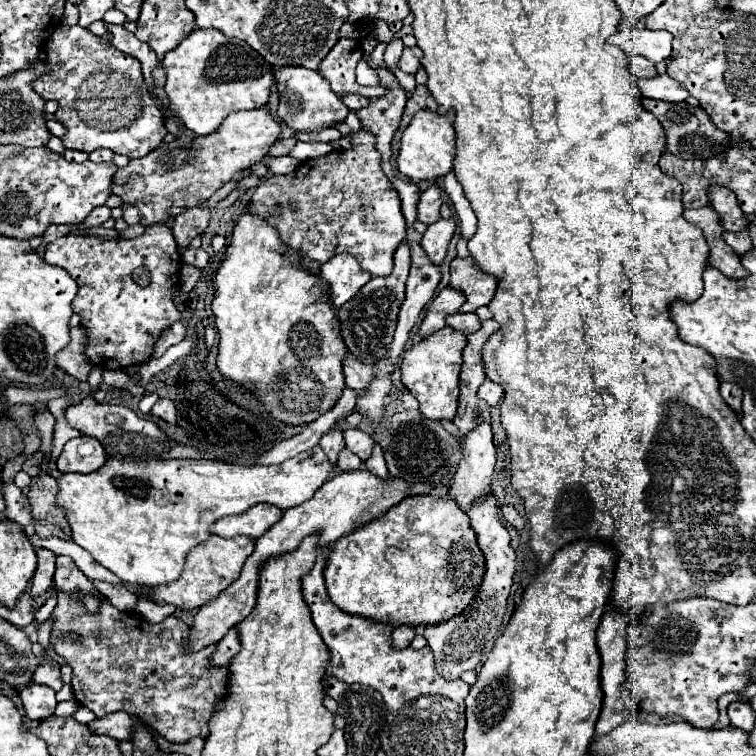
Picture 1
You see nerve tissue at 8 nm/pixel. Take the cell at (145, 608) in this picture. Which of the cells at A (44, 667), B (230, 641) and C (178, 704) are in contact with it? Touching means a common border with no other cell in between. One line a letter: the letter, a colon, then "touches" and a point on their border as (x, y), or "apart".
A: apart
B: apart
C: touches (152, 621)

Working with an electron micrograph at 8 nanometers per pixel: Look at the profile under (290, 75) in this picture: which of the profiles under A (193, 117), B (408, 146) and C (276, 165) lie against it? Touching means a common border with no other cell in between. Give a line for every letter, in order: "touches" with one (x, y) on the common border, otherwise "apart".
A: touches (273, 74)
B: apart
C: apart

